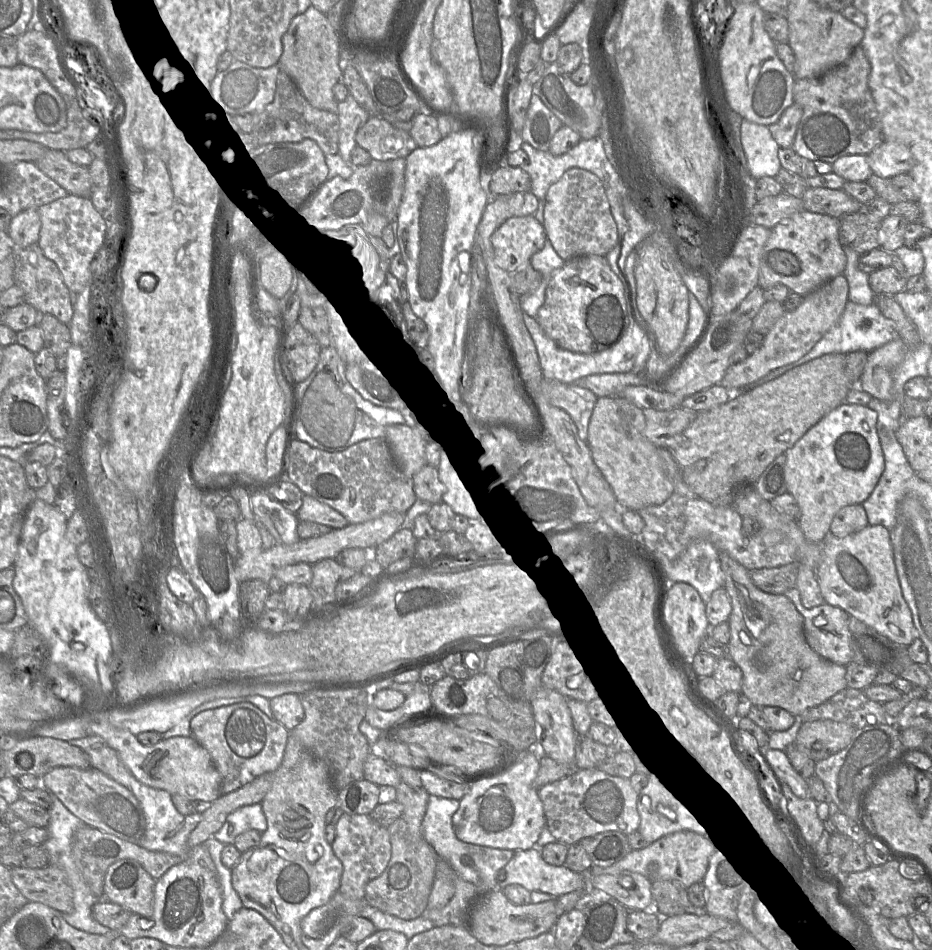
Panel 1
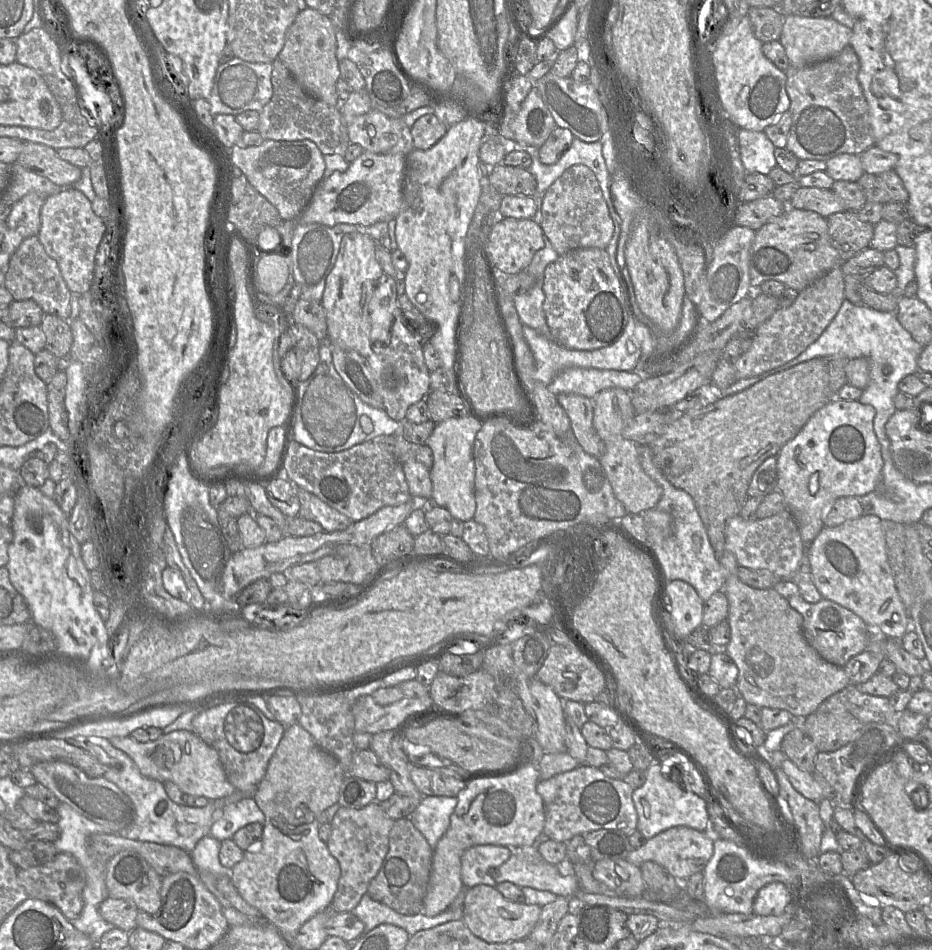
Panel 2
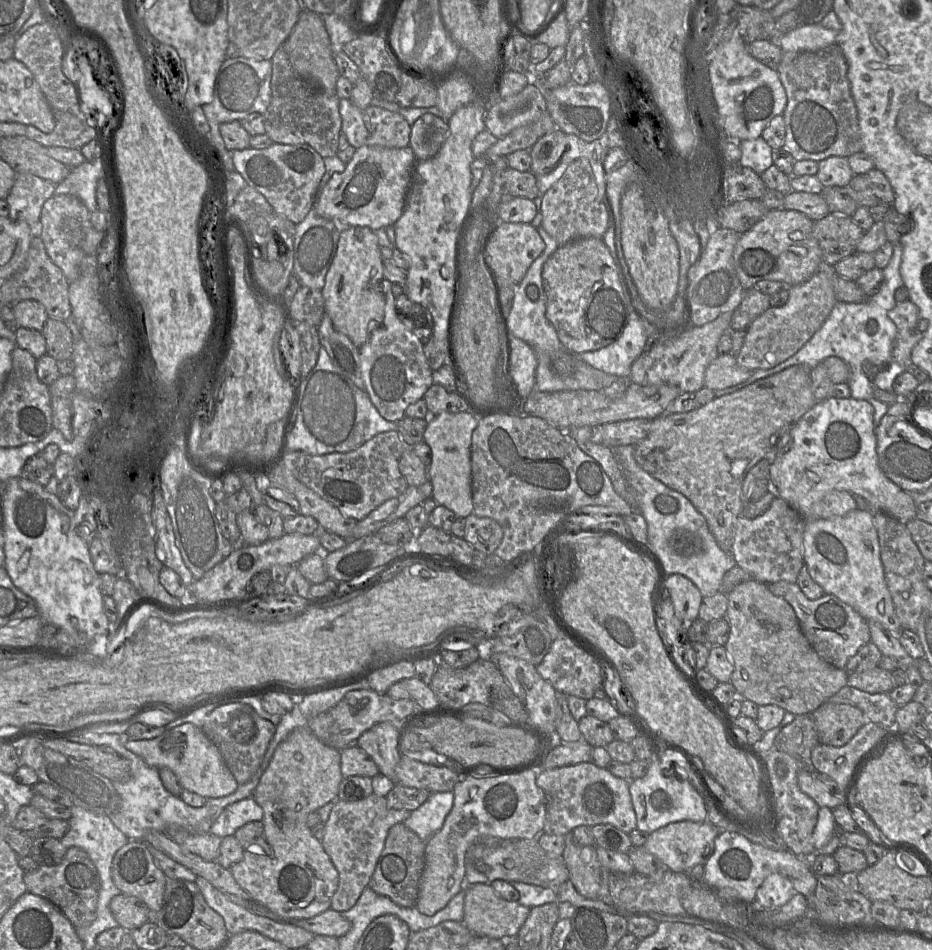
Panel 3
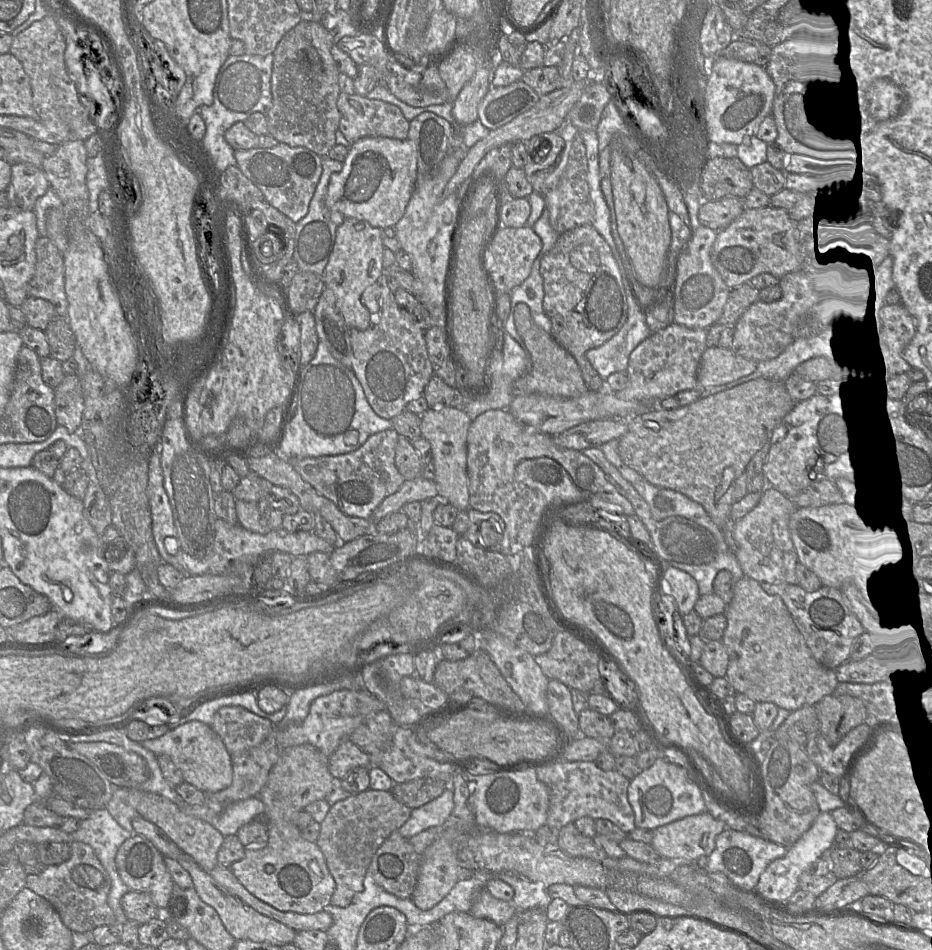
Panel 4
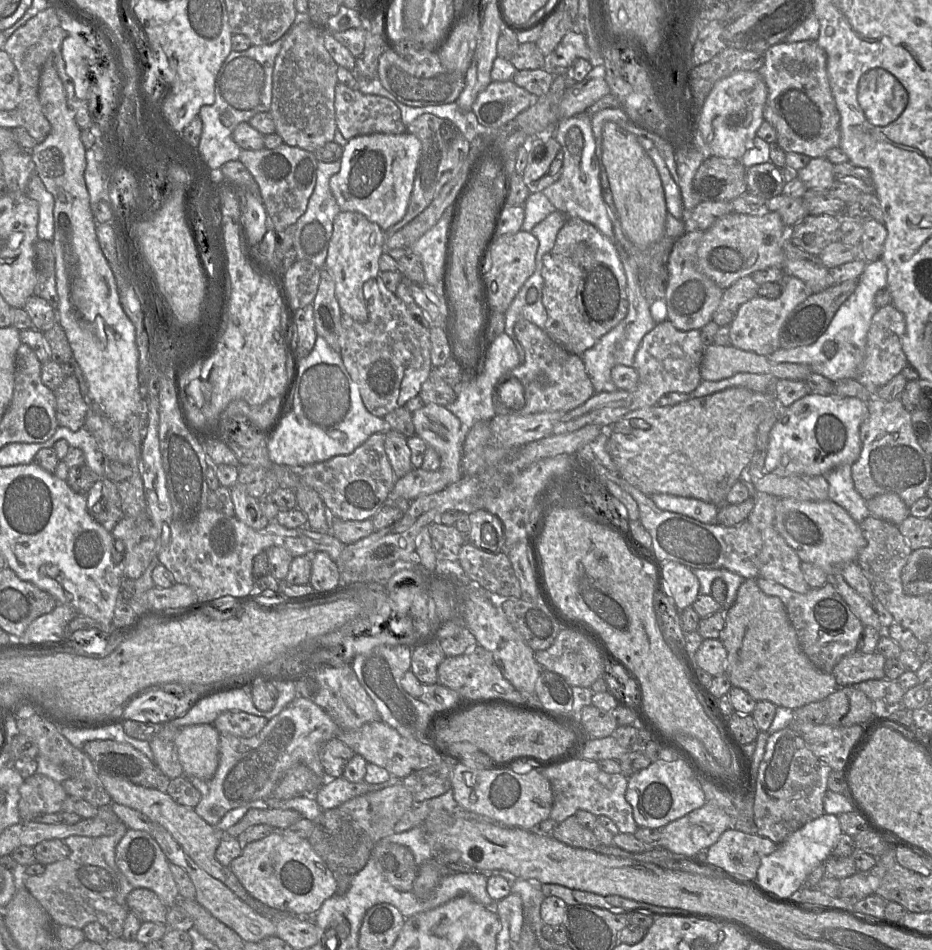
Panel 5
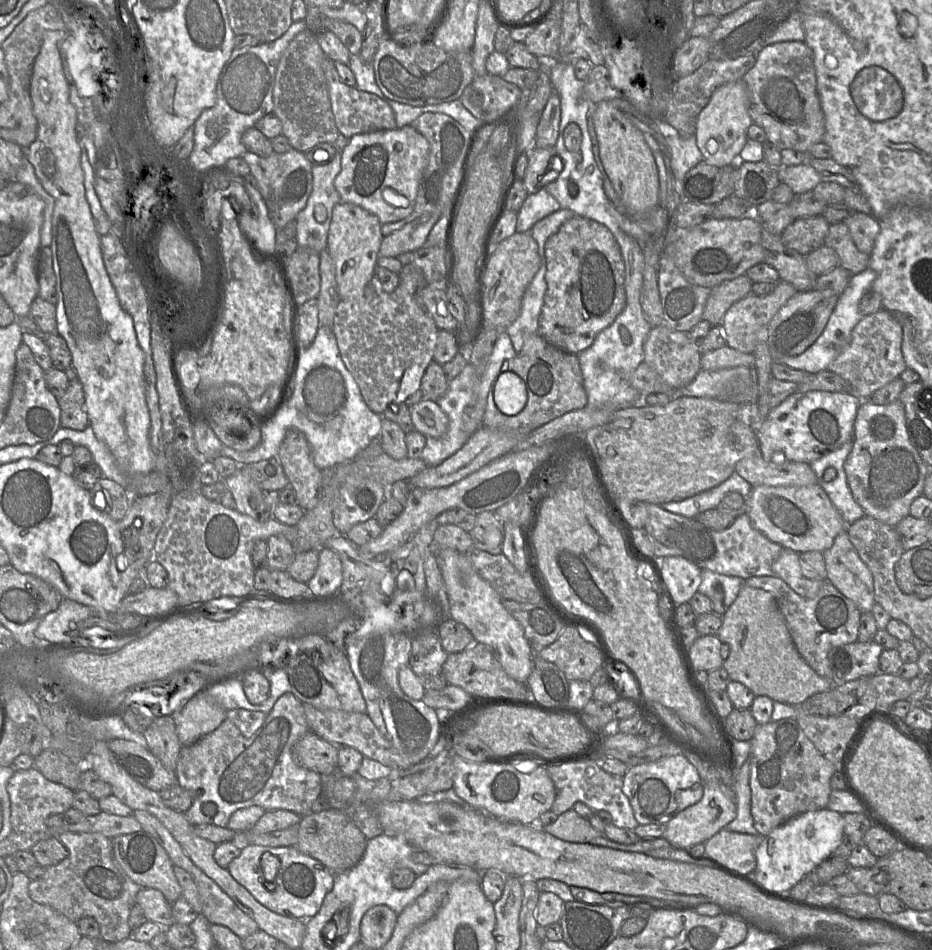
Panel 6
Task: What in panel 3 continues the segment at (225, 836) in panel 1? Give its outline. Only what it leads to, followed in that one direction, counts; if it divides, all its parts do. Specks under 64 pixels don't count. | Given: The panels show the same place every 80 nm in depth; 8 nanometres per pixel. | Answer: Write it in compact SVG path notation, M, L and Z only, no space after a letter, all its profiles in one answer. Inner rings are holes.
M251 796L228 805L213 823L210 832L221 838L231 836L248 822L262 821L263 815L262 808Z

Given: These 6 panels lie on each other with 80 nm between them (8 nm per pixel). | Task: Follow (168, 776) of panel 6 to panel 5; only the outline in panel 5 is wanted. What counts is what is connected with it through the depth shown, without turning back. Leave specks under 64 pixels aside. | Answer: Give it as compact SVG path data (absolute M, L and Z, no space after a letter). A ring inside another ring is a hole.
M93 740L82 746L98 774L121 778L146 788L168 787L170 779L156 763L132 745L114 740Z

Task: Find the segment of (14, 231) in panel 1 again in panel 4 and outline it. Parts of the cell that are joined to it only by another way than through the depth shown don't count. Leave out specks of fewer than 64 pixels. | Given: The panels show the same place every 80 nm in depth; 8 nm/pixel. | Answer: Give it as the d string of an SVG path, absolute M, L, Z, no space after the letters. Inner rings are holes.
M26 163L11 165L11 180L6 189L11 208L33 210L36 200L49 188L49 182L40 168Z

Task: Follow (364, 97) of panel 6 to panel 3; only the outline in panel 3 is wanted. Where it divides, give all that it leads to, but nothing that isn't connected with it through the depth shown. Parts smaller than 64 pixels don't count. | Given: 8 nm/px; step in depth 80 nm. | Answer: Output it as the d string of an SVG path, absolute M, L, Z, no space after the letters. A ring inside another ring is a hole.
M339 99L339 112L342 119L341 130L345 133L349 145L354 148L361 146L377 146L385 148L404 148L410 146L411 125L398 113L370 105L365 109L355 106L350 99Z

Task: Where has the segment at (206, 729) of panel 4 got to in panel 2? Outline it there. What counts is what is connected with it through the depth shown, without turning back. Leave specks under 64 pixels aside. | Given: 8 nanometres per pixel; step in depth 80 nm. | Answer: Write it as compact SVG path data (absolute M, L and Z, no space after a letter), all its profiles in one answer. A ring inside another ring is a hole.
M176 730L146 743L138 742L131 736L114 736L109 740L134 761L143 776L162 783L171 781L187 795L216 800L236 791L226 777L217 751L193 731Z

